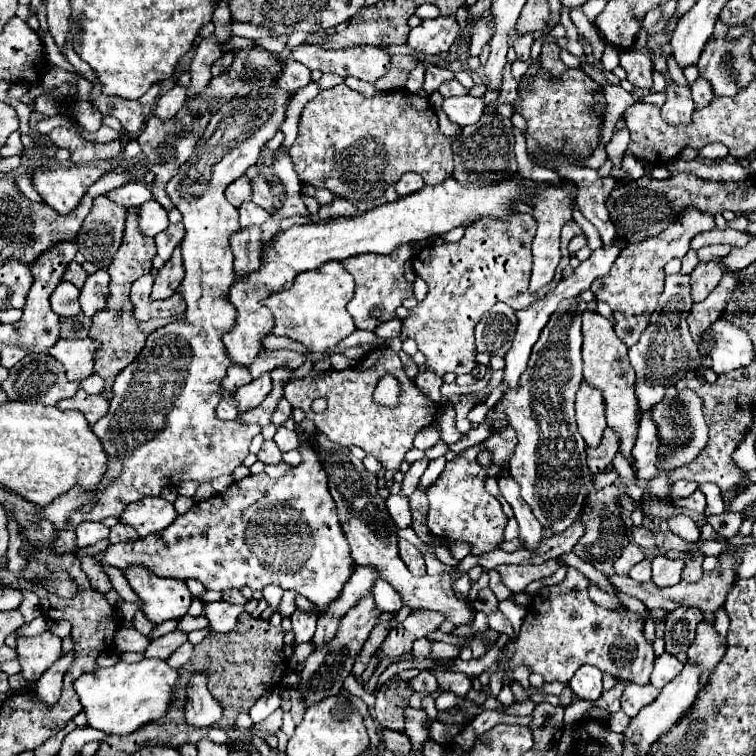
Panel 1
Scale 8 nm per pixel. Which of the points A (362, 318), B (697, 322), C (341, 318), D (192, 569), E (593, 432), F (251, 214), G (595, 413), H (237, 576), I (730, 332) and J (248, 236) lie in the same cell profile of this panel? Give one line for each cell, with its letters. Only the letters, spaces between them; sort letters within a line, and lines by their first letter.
A
B
C
D H
E G
F
I
J

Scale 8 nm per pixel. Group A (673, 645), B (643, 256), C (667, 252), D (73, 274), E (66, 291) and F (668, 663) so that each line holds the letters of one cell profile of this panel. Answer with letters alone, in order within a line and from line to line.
A
B C
D
E
F

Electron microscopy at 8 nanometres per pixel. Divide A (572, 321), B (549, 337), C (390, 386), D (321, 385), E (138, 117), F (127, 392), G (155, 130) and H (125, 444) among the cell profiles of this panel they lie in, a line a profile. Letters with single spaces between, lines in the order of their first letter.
A B
C
D
E
F H
G

